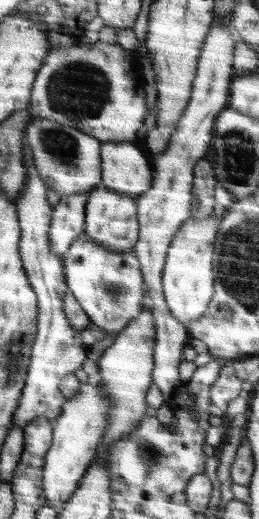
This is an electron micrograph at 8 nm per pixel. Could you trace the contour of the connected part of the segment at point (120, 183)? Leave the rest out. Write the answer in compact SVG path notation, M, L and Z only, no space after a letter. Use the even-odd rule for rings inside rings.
M108 141L102 146L102 179L95 187L111 189L121 195L137 198L146 194L152 187L152 170L144 154L134 146L134 142Z

